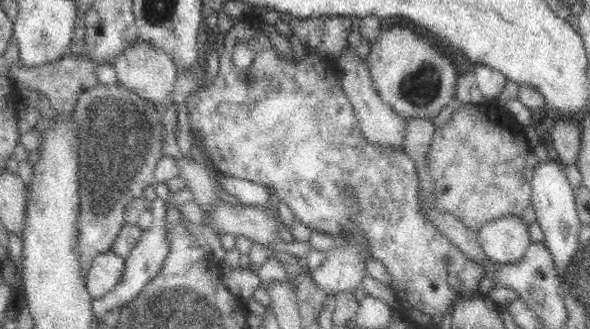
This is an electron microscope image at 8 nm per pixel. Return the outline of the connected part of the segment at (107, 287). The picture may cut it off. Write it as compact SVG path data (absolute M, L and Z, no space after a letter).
M112 252L96 255L85 276L87 293L94 301L107 295L120 282L125 261Z

